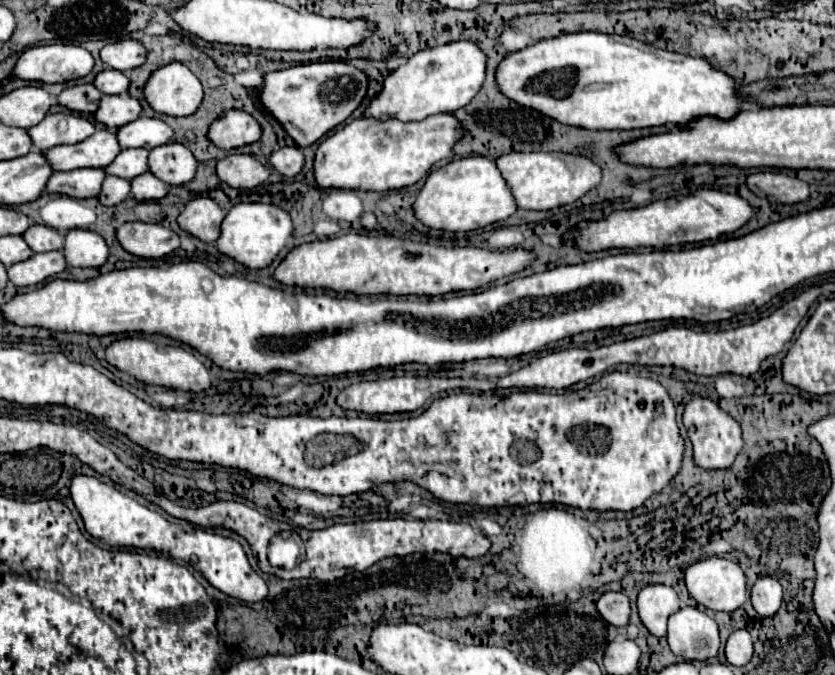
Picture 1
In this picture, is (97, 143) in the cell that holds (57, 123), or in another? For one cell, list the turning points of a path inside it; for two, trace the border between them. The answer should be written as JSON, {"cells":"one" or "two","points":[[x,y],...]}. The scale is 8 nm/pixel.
{"cells":"two","points":[[44,153],[53,147],[79,144],[92,136],[98,127]]}

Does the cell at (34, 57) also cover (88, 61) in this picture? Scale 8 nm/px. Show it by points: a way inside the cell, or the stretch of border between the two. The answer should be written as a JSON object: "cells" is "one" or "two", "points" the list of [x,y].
{"cells":"one","points":[[35,55]]}

